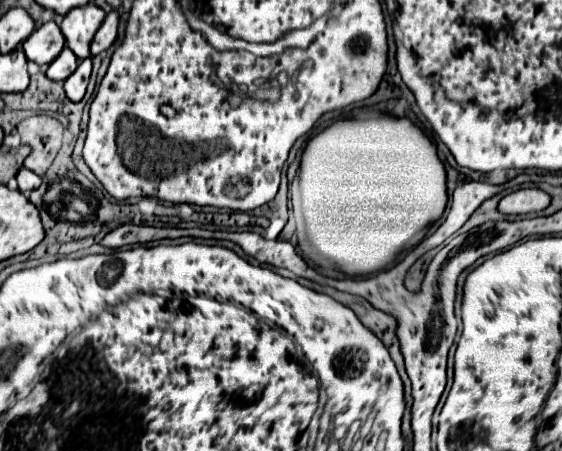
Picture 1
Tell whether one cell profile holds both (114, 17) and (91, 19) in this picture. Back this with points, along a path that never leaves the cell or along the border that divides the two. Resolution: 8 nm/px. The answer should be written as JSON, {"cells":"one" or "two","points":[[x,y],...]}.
{"cells":"two","points":[[92,57],[92,40],[96,32],[104,24],[107,14]]}

